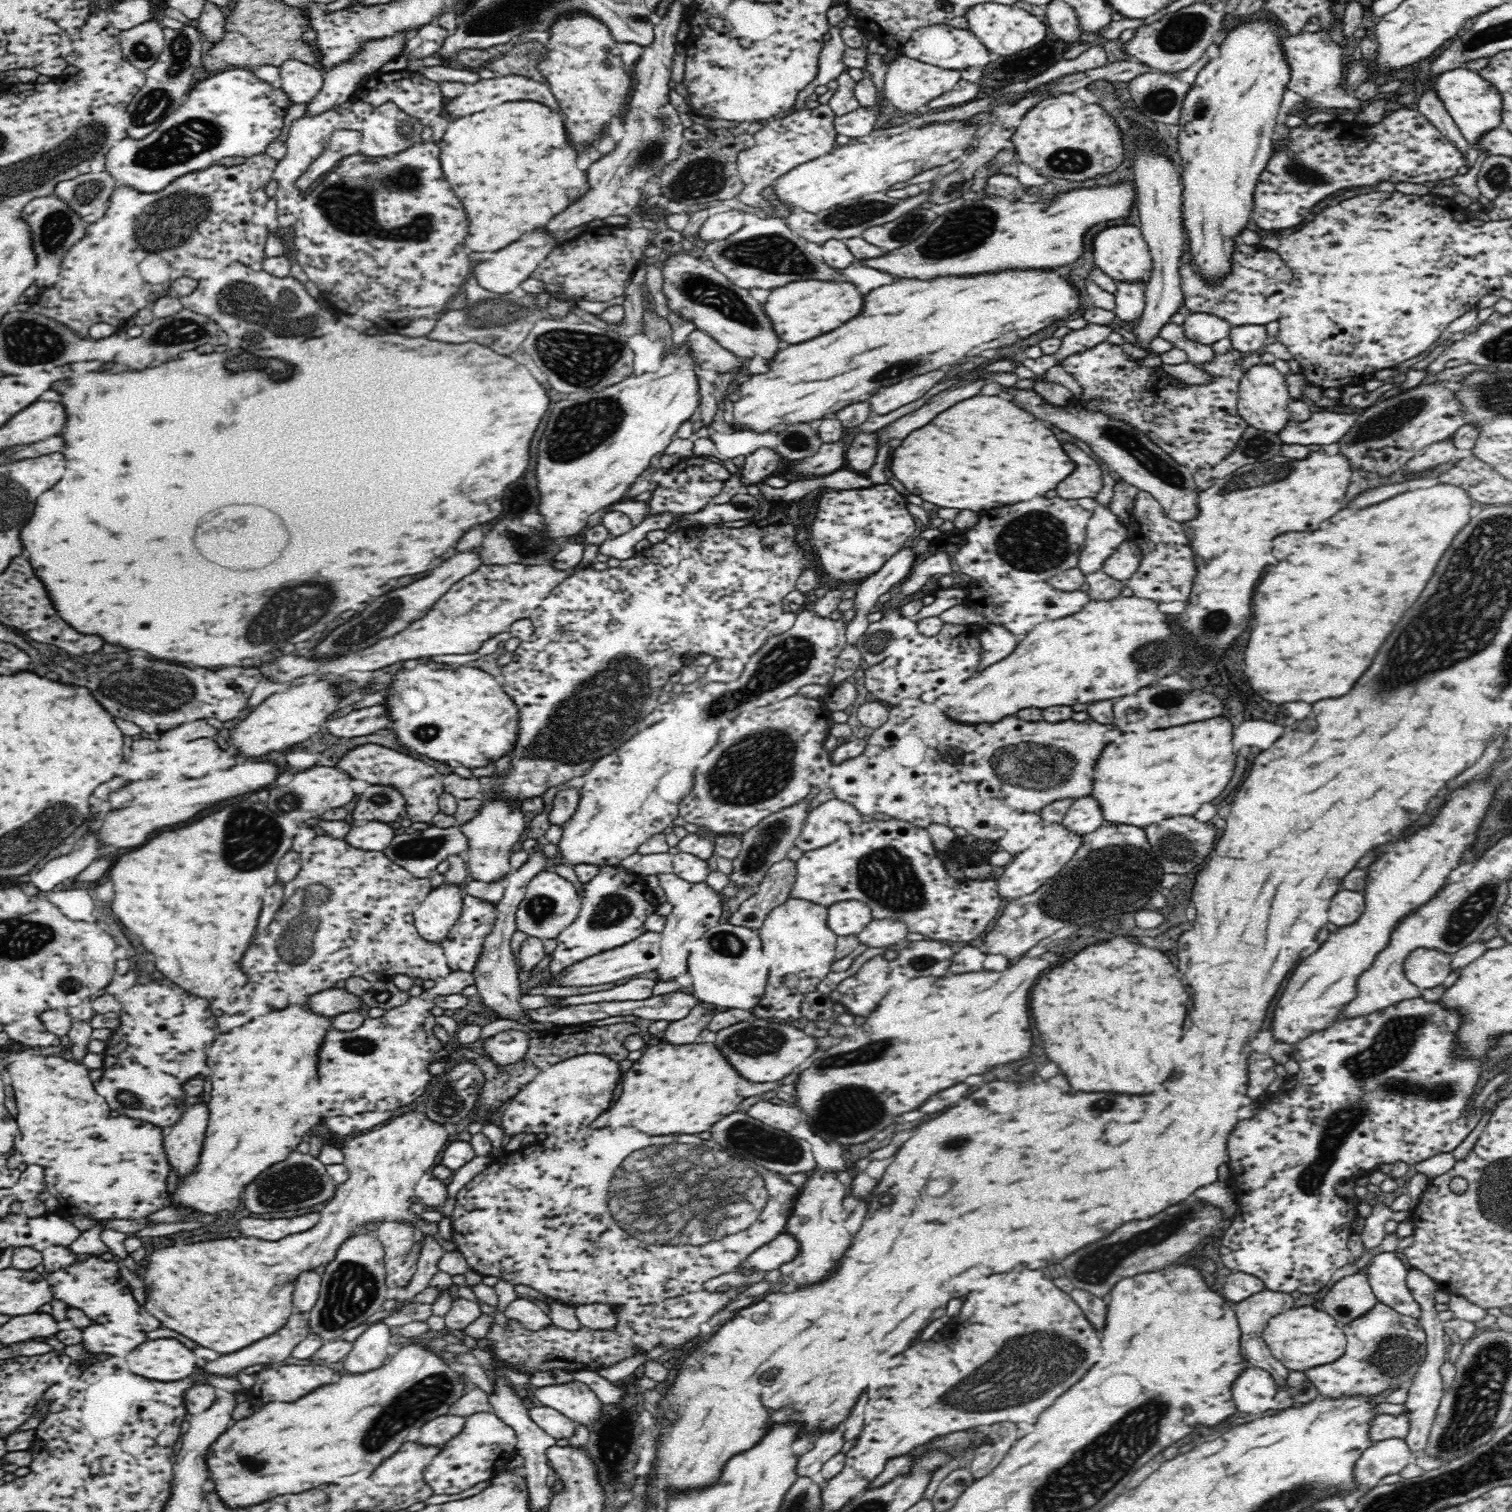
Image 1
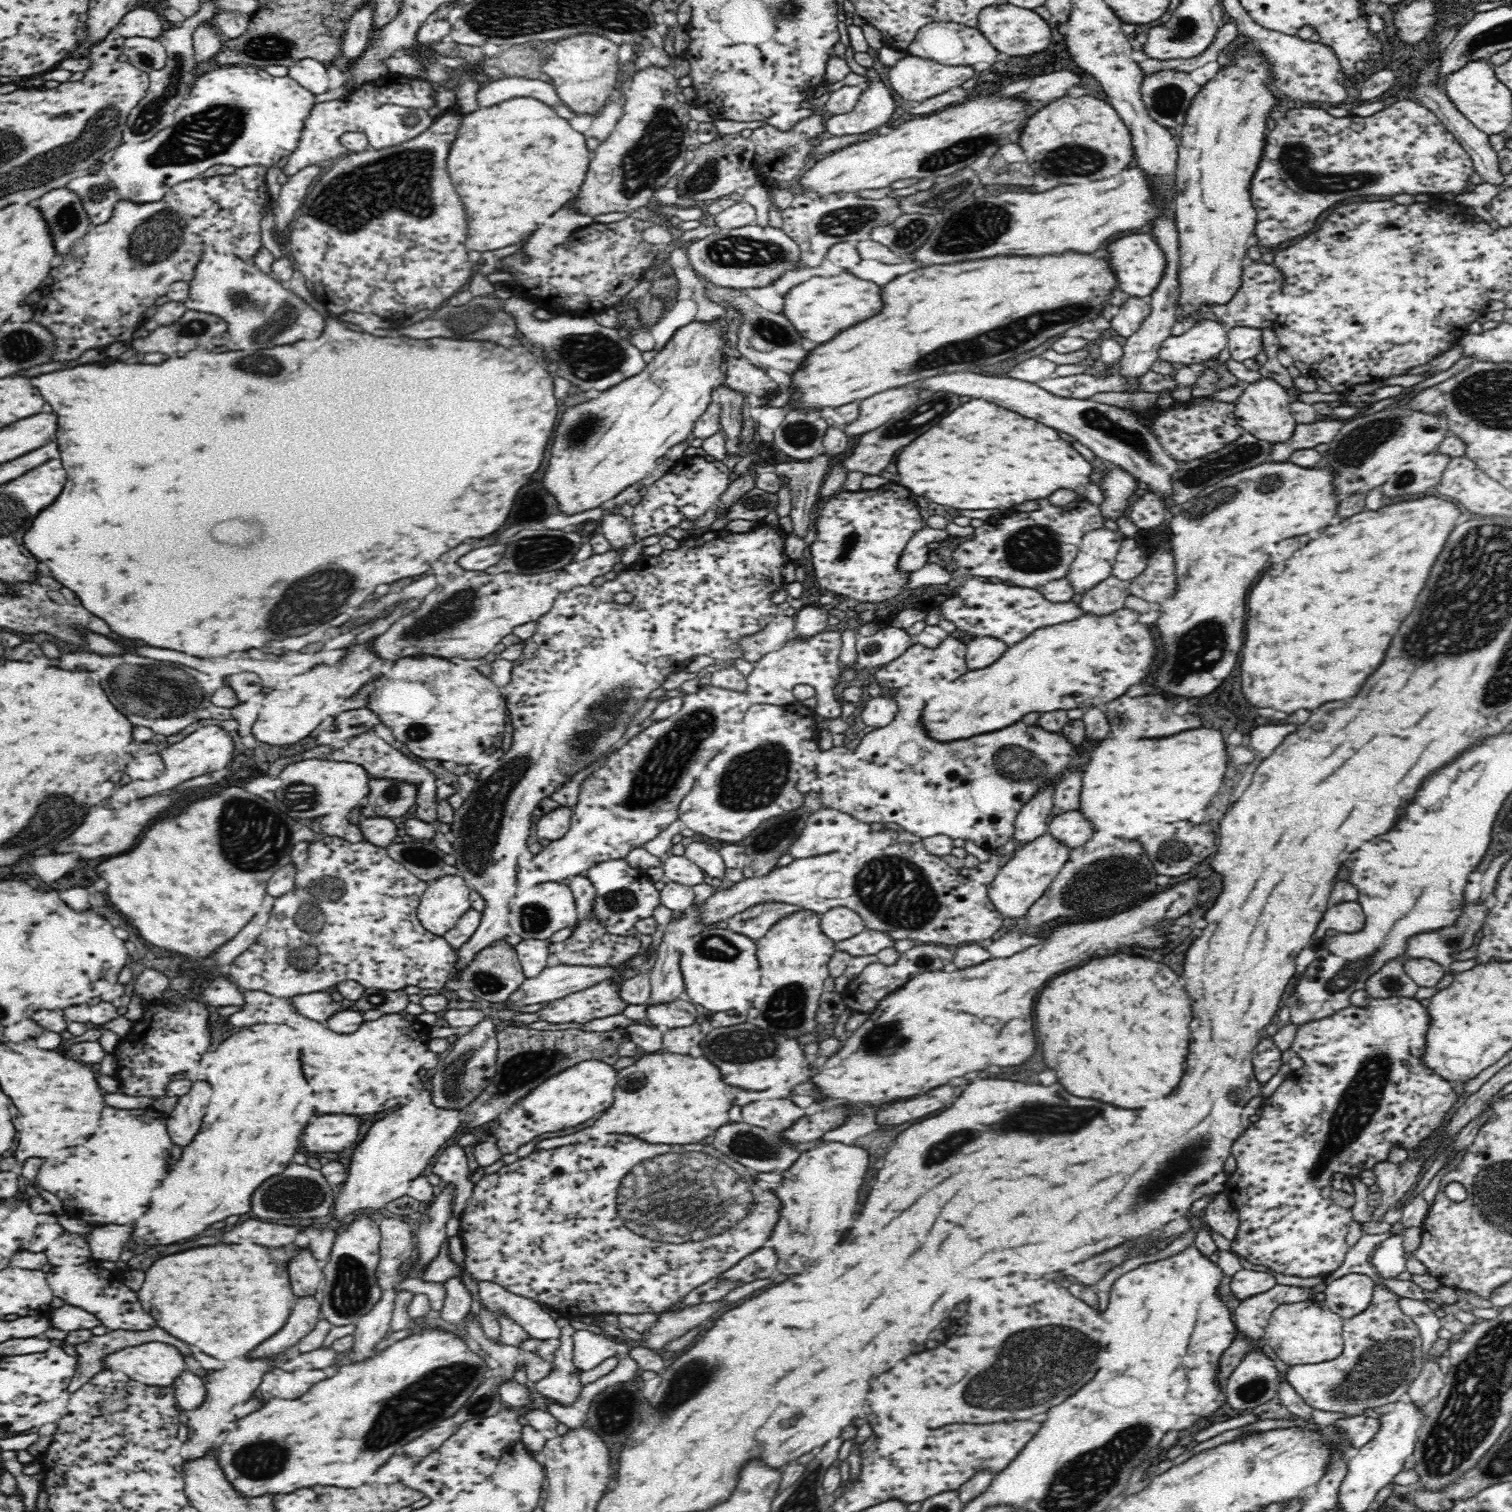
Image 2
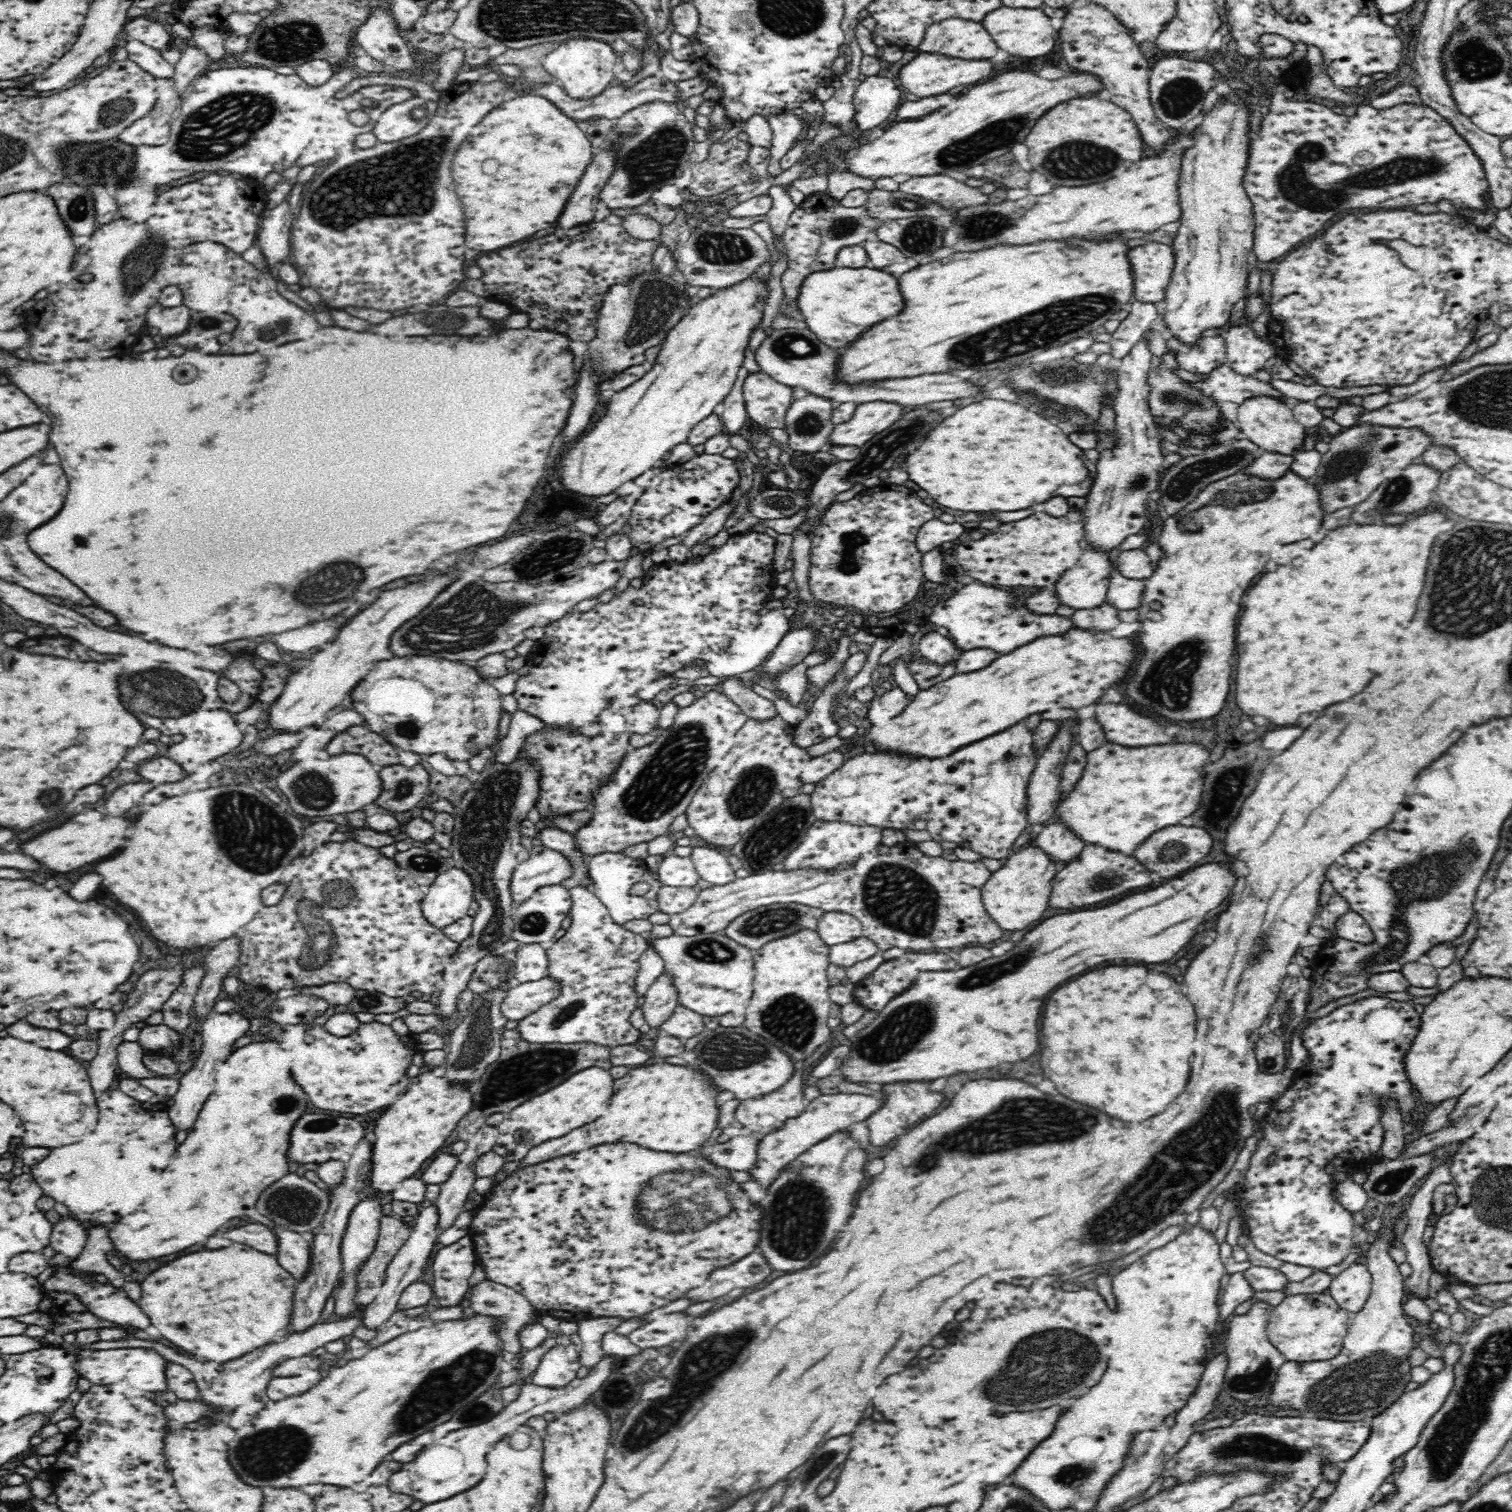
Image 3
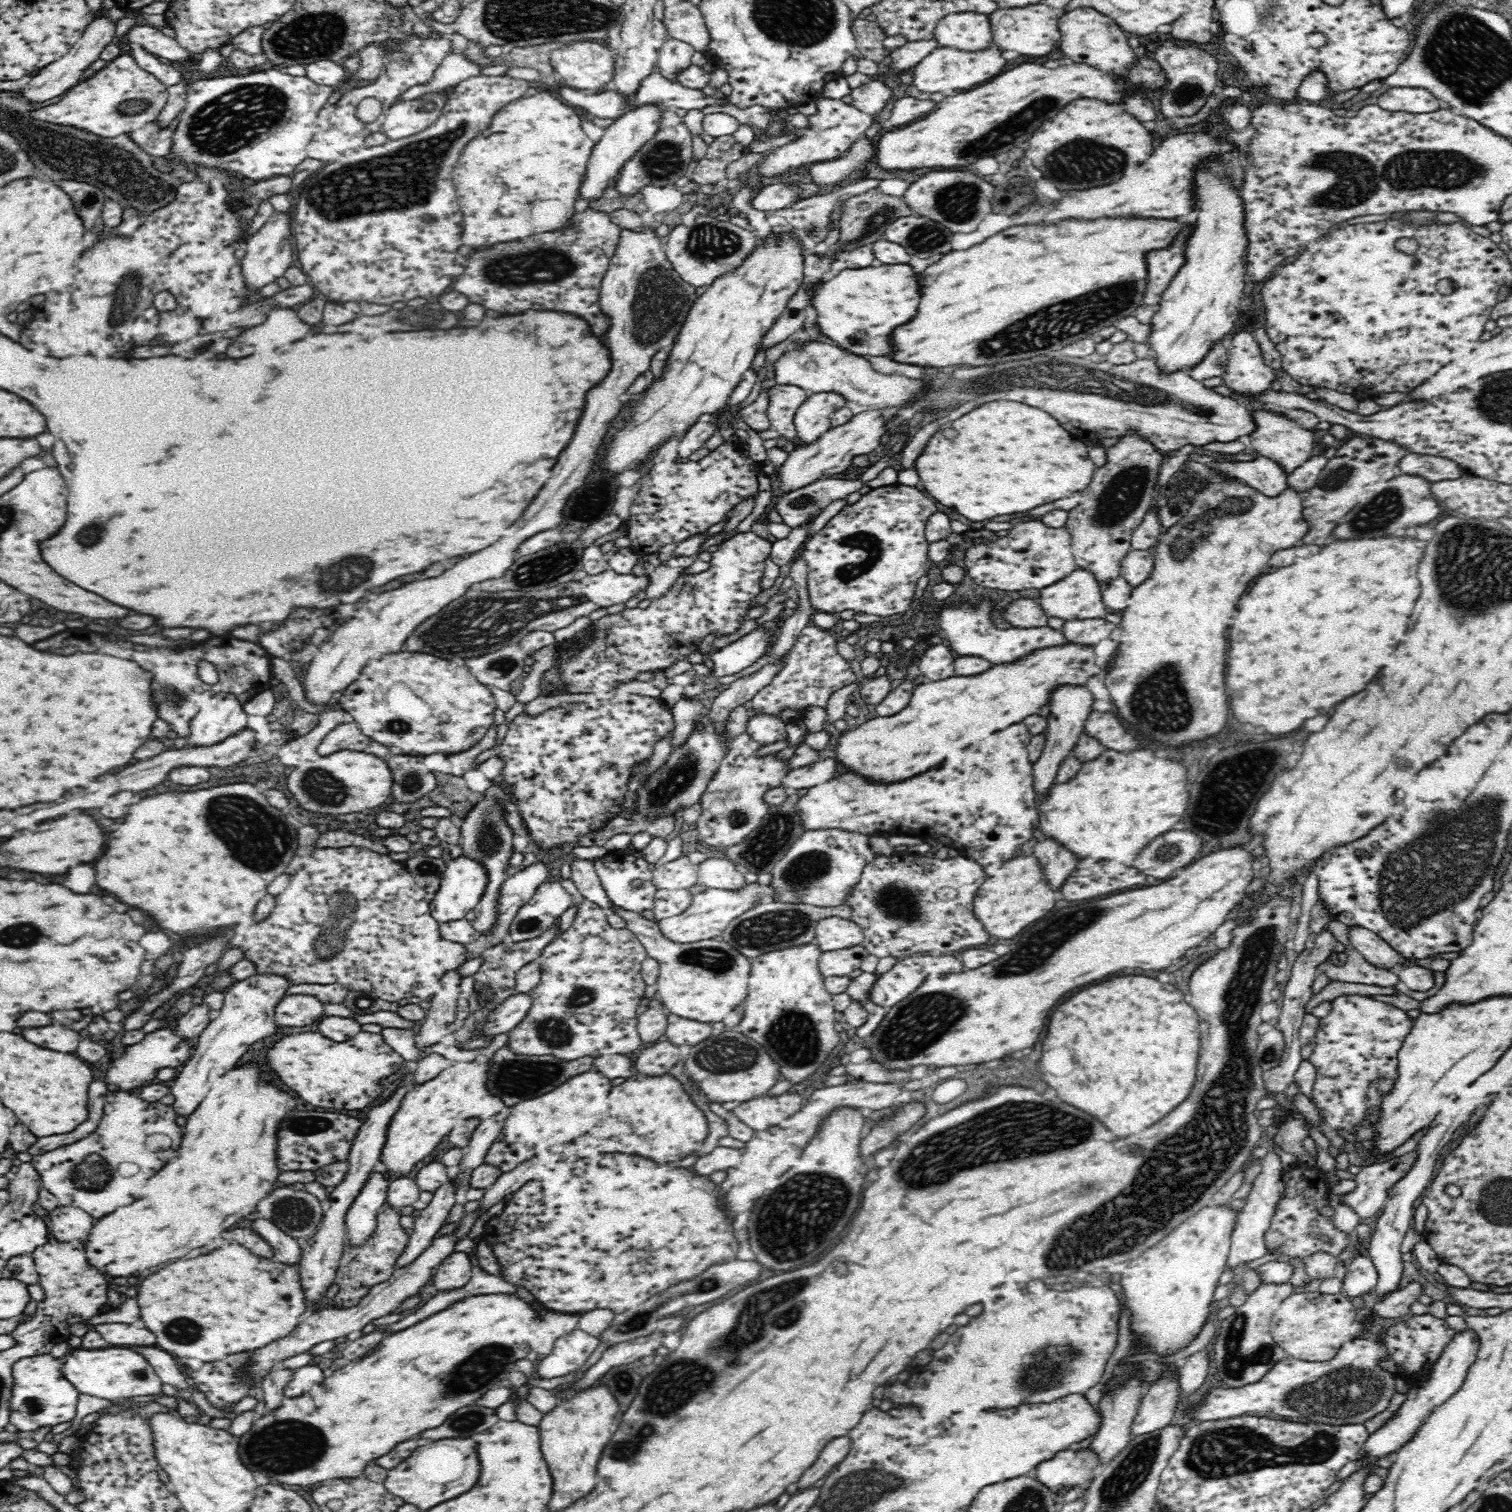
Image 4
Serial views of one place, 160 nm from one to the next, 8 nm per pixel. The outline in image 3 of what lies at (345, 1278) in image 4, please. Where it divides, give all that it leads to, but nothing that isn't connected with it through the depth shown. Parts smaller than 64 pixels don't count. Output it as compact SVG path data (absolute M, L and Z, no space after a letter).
M384 1215L381 1224L377 1243L372 1251L371 1257L366 1259L366 1262L360 1267L357 1276L357 1287L359 1291L356 1293L355 1301L358 1304L370 1304L376 1296L378 1296L381 1286L385 1282L387 1268L391 1260L396 1256L396 1253L404 1246L404 1243L410 1238L412 1227L405 1223L397 1216Z

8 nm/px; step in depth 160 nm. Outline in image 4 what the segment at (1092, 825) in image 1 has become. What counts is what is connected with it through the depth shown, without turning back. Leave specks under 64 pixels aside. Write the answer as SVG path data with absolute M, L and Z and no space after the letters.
M1048 836L1037 842L1033 855L1040 861L1045 878L1056 892L1064 885L1064 880L1074 872L1074 866L1078 862L1078 858L1072 856L1070 850L1064 850L1060 842Z

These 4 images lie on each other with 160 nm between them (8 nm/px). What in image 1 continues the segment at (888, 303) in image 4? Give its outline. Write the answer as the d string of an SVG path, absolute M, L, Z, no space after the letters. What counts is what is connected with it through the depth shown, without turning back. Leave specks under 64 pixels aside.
M789 282L782 288L771 289L764 304L764 313L770 316L772 328L776 334L780 334L780 340L788 344L800 344L842 326L860 314L862 304L864 298L850 282Z

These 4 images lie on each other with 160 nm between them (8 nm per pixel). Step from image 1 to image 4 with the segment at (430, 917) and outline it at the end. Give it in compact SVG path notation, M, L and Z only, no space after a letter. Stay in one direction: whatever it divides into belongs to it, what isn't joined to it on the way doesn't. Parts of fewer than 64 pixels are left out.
M464 855L450 859L446 864L446 868L444 868L444 872L442 872L442 876L440 876L440 886L432 894L430 904L428 904L432 918L435 918L440 925L445 922L466 918L468 912L477 908L487 884L488 879L482 864L466 858Z

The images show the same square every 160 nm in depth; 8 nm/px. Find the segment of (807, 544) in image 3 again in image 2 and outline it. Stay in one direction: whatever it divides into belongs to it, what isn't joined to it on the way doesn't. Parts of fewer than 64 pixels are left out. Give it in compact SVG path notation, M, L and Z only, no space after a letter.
M824 452L804 461L790 461L776 465L776 472L783 474L789 481L792 508L789 514L790 526L798 536L806 536L808 528L812 528L812 511L822 481L829 473L832 454Z

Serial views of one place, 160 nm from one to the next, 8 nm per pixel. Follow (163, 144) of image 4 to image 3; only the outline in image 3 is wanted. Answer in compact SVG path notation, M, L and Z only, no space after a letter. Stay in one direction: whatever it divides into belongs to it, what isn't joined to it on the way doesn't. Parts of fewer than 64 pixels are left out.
M173 76L154 78L154 108L142 119L124 128L117 140L133 147L160 146L170 137L171 122L180 106L180 94L175 87Z

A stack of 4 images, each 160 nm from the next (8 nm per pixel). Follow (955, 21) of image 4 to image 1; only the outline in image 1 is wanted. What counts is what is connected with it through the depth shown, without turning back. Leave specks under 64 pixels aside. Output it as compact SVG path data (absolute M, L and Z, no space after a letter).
M944 24L925 26L915 30L908 42L902 45L901 51L908 58L946 70L962 70L970 66L986 67L990 62L990 51L982 45L976 35L972 34L972 31Z

